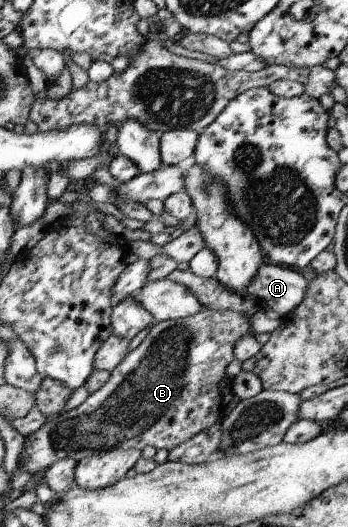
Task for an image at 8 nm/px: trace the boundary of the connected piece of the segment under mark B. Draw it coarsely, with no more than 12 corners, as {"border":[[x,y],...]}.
{"border":[[248,318],[157,322],[80,405],[23,437],[38,478],[116,446],[169,452],[225,412]]}

